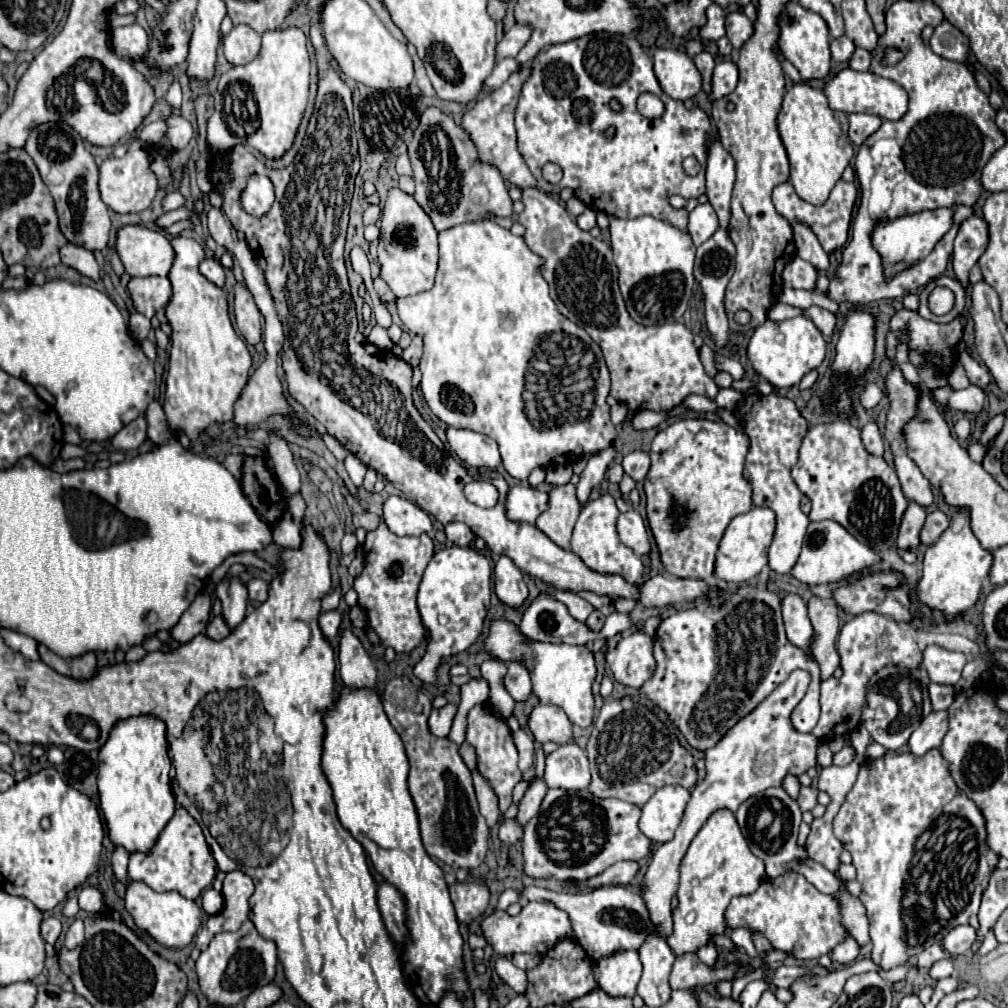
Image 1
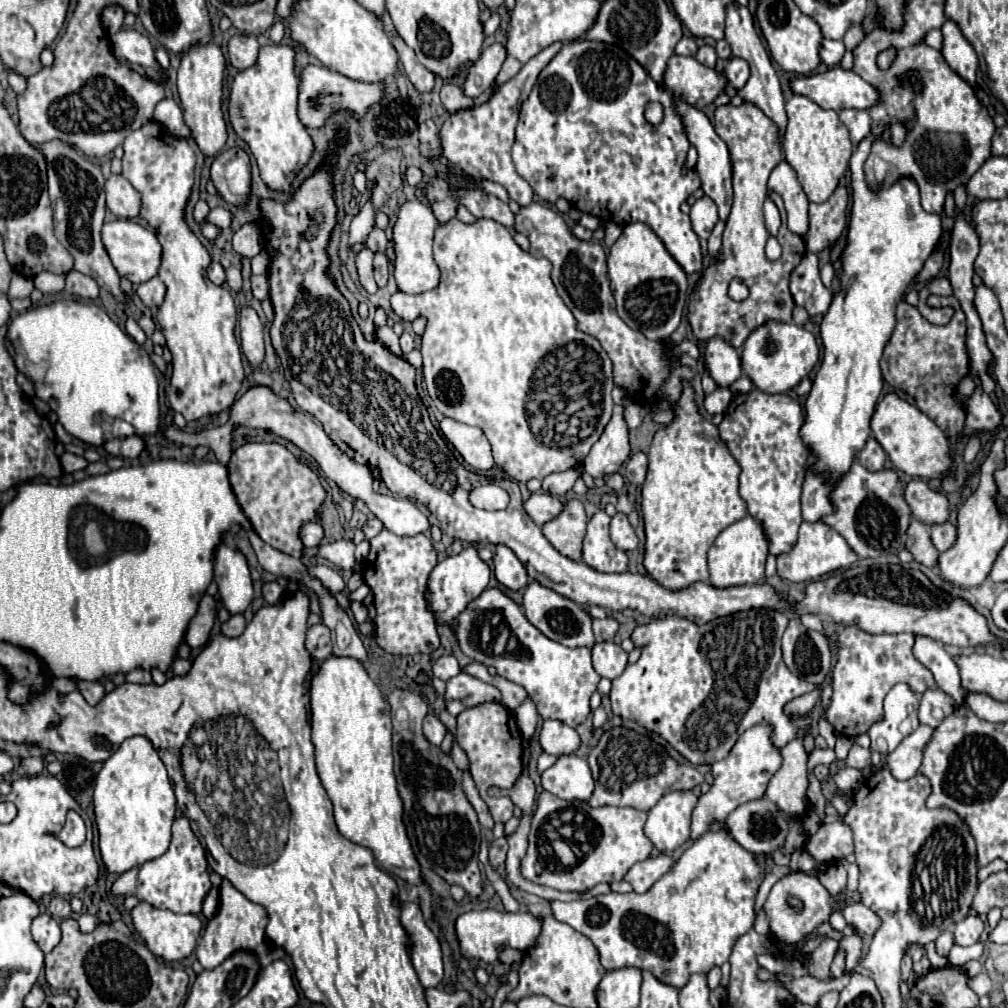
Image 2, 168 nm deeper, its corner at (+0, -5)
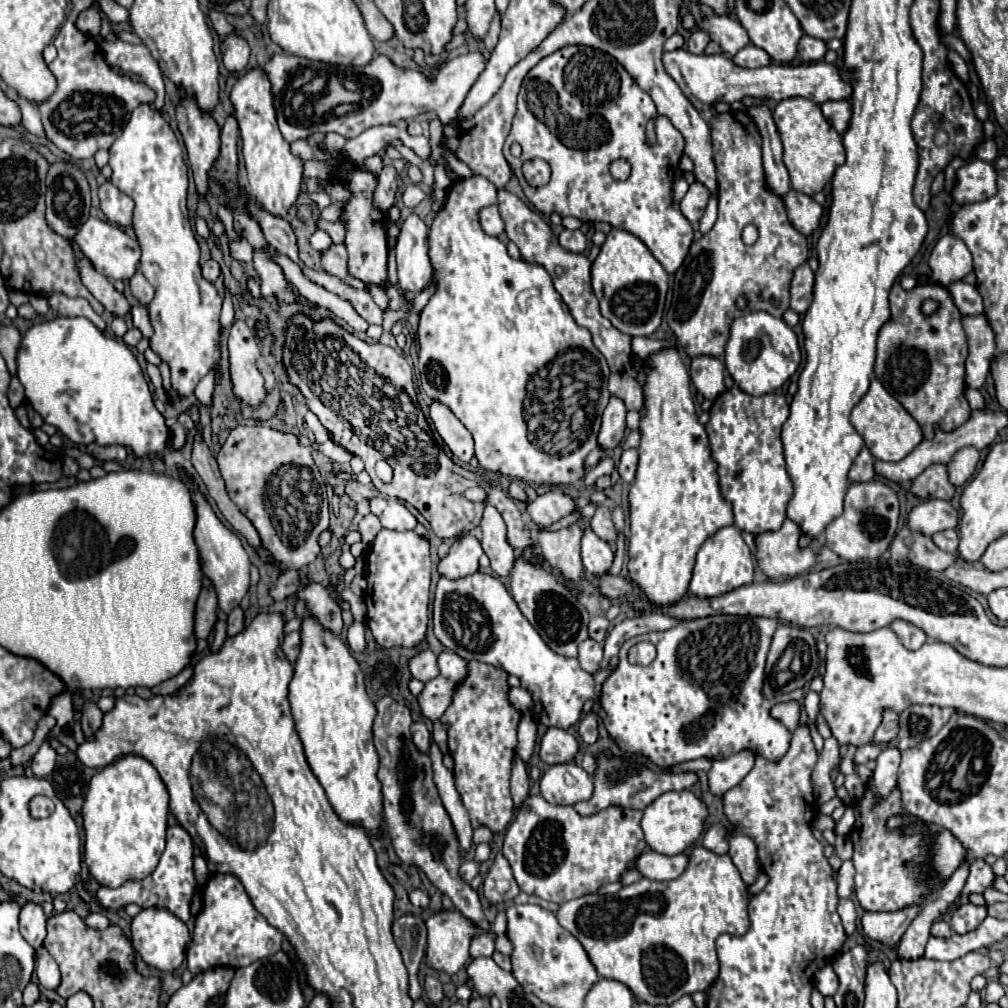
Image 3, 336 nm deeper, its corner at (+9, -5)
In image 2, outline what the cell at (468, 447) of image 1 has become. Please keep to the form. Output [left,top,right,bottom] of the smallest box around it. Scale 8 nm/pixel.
[440,418,494,470]

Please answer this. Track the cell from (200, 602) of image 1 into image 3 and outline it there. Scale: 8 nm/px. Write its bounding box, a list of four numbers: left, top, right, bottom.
[195,588,217,638]

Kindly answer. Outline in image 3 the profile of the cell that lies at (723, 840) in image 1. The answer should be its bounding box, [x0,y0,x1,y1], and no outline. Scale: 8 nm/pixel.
[559,846,749,1006]

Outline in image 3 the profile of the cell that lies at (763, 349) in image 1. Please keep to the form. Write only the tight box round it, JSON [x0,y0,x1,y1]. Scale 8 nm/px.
[725,312,801,396]

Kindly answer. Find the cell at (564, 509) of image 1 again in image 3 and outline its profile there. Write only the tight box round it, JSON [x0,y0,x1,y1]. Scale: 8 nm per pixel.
[535,524,585,580]

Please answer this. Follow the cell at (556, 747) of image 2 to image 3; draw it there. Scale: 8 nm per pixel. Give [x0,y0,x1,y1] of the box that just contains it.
[541,728,579,764]

